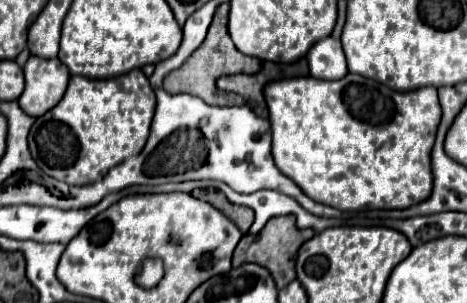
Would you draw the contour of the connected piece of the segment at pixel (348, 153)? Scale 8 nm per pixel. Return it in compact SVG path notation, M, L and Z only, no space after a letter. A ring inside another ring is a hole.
M347 74L341 80L285 78L265 88L273 134L275 166L309 198L343 212L363 208L403 210L429 198L433 190L431 148L441 122L441 106L433 86L397 92L375 80Z

